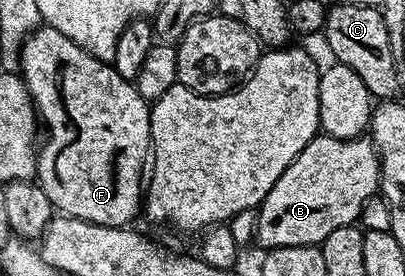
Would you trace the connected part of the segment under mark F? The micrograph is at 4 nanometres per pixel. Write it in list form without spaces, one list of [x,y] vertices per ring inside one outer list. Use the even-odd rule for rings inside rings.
[[[46,24],[33,31],[23,42],[19,70],[21,71],[23,83],[27,85],[32,98],[35,100],[38,121],[41,123],[42,129],[43,126],[47,129],[48,138],[44,142],[42,139],[37,150],[37,183],[44,190],[45,195],[48,196],[54,209],[60,215],[69,218],[80,218],[86,222],[101,224],[102,226],[127,226],[134,223],[131,221],[138,214],[141,214],[141,203],[145,198],[145,163],[148,161],[151,149],[151,107],[143,99],[141,92],[137,92],[134,82],[125,80],[120,76],[112,63],[103,62],[97,56],[85,52],[85,48],[73,44],[73,40],[69,40],[69,36],[61,36],[61,32],[57,32],[57,28]]]

